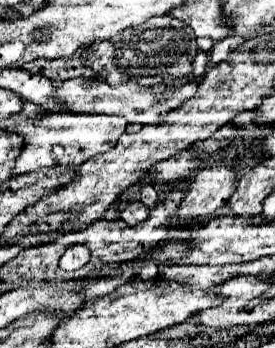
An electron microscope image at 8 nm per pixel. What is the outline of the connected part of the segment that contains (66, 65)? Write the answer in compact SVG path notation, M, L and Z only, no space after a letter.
M79 48L75 54L71 54L71 58L57 58L57 60L35 60L35 62L29 62L25 64L23 68L29 70L29 72L35 72L35 74L43 74L51 80L67 80L67 78L77 78L81 76L84 78L94 78L97 76L91 68L85 68L79 58L83 54L85 48Z

